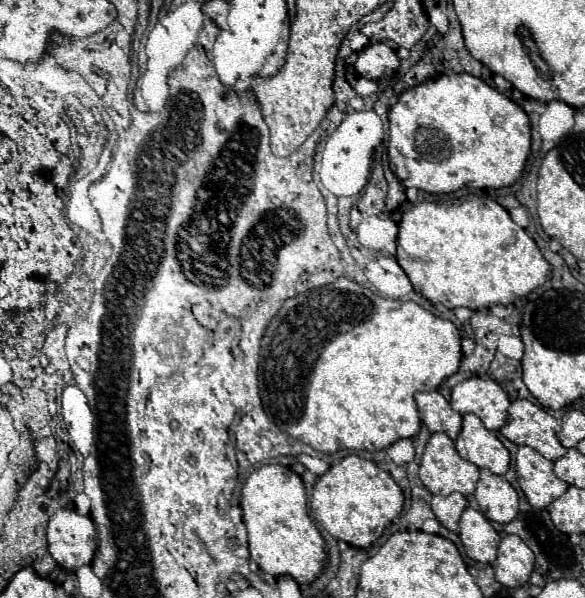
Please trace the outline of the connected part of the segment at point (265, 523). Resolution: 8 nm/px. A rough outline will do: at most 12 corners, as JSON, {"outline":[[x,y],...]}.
{"outline":[[260,466],[240,500],[254,562],[312,582],[326,540],[304,480]]}

